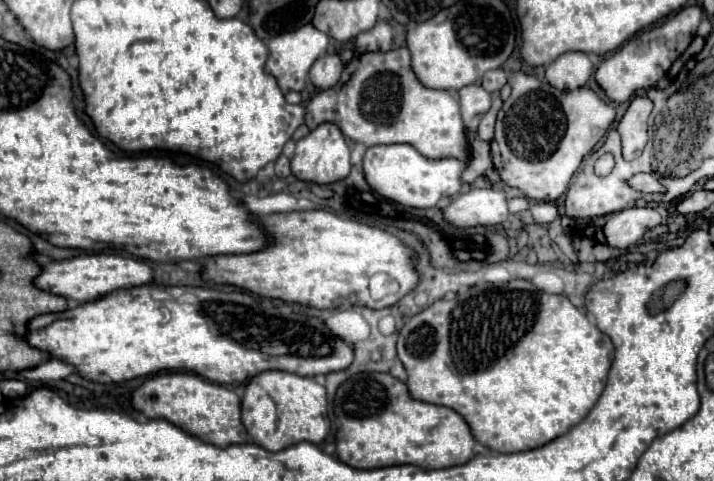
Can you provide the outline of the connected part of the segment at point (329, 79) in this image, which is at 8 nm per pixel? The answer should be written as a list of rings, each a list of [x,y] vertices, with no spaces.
[[[334,51],[334,53],[326,53],[324,57],[320,57],[312,69],[310,69],[310,79],[316,87],[320,89],[328,89],[332,85],[338,83],[340,75],[342,75],[342,69],[344,69],[344,61],[340,59],[340,55]]]

